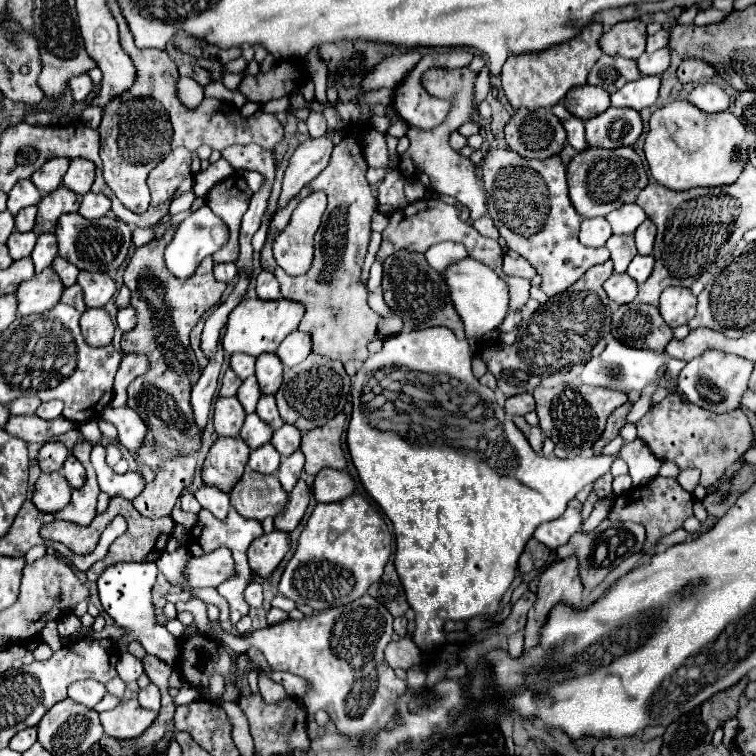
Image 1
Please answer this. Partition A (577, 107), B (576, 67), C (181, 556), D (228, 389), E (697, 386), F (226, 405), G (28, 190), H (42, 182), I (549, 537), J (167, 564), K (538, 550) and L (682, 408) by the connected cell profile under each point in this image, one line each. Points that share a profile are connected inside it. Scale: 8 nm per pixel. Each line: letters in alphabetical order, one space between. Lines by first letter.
A
B
C J
D
E
F
G
H
I
K
L

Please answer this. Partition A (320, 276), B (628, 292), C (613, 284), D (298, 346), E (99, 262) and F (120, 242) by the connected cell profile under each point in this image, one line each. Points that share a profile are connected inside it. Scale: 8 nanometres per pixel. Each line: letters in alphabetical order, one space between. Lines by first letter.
A
B C
D
E F

